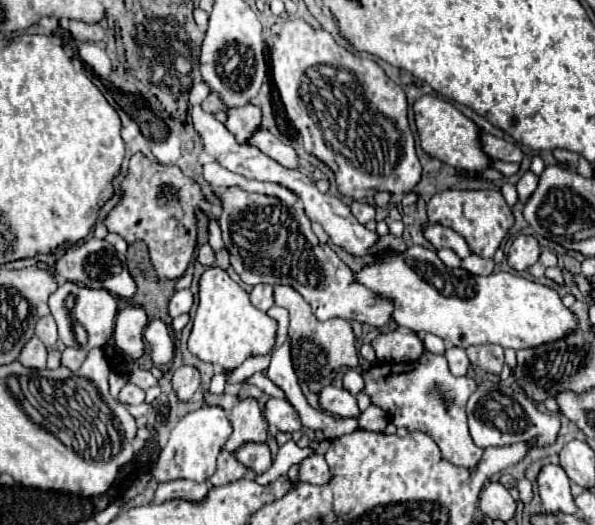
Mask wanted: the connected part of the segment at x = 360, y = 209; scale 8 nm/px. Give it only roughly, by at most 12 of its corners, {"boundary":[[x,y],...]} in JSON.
{"boundary":[[353,202],[351,212],[365,224],[375,218],[375,206]]}

